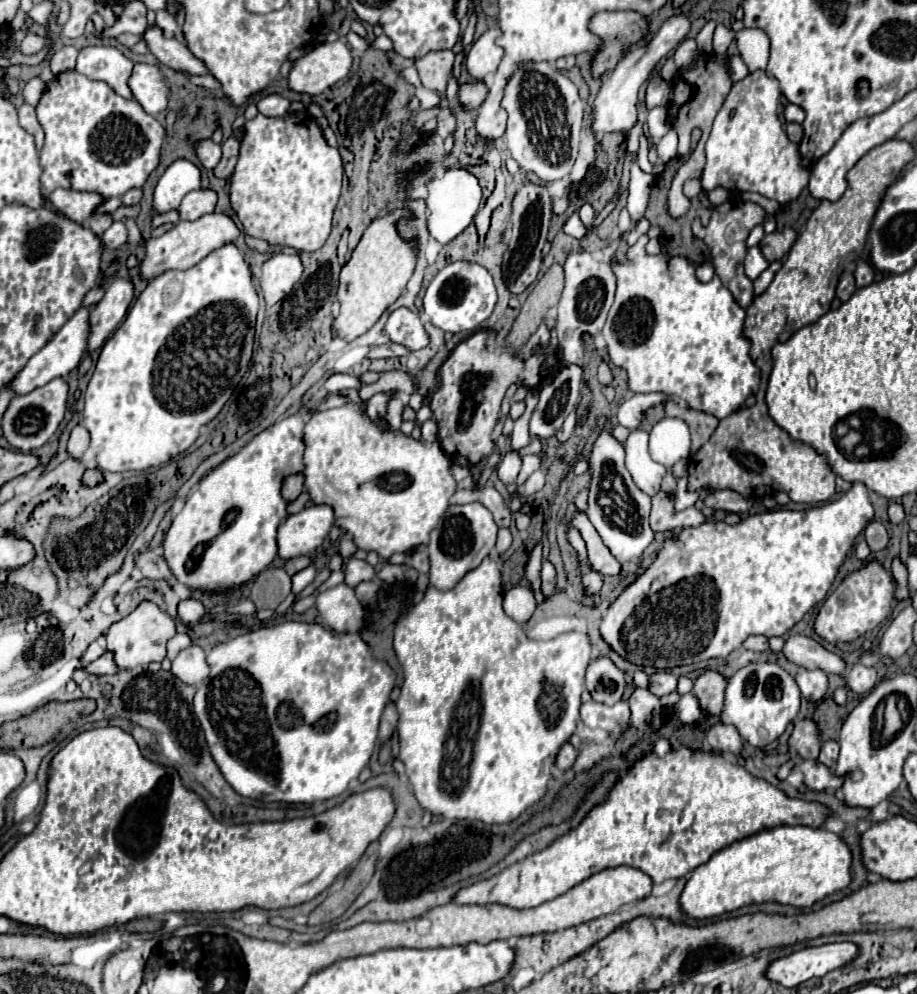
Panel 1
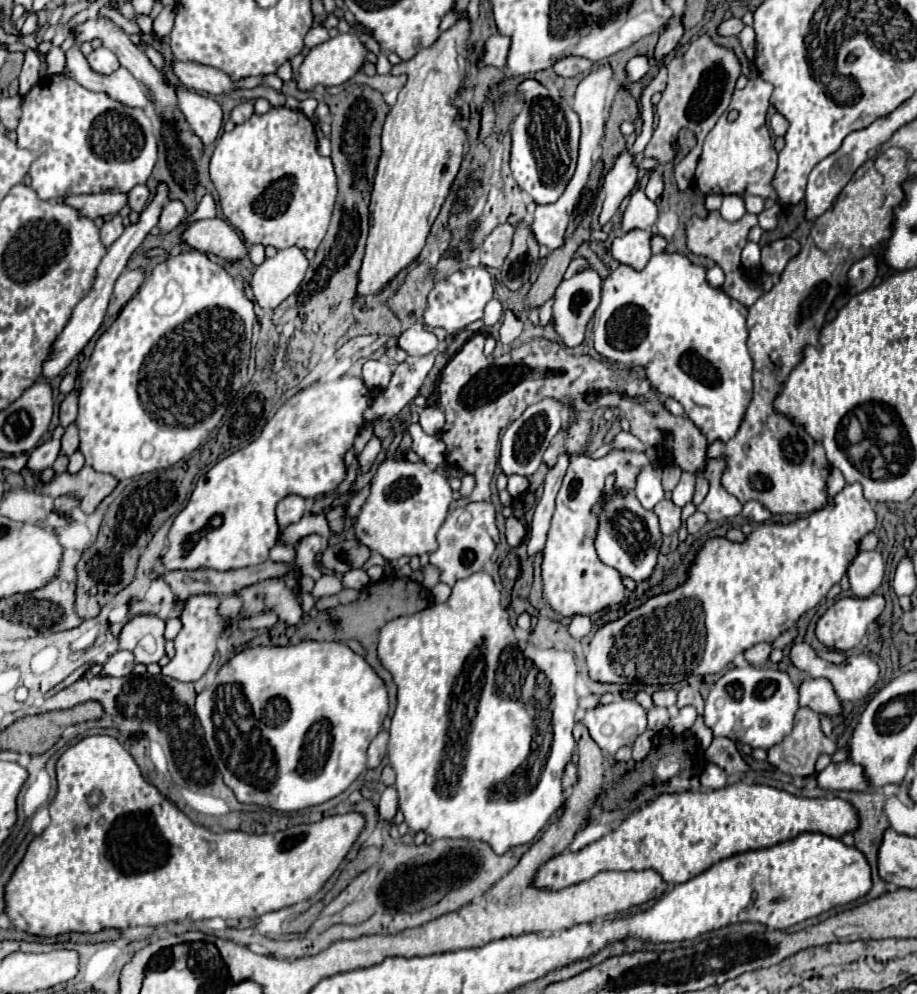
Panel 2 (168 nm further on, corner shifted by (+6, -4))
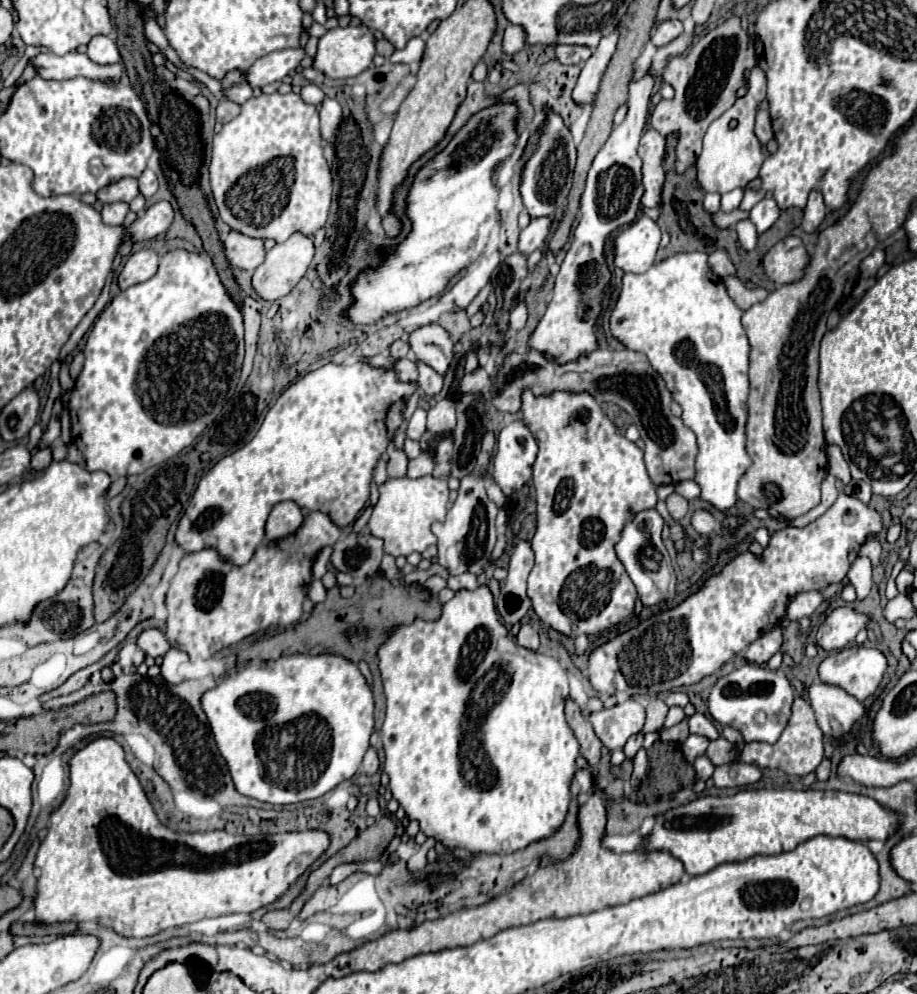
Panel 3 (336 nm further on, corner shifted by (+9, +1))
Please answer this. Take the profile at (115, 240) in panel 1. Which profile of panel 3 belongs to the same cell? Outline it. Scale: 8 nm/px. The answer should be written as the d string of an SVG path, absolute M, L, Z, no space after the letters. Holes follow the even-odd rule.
M121 201L119 203L105 203L101 215L107 225L121 225L125 221L127 211L129 211L127 203L121 203Z

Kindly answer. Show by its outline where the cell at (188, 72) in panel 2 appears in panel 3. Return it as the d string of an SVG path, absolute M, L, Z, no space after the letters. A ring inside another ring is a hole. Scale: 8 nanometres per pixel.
M303 47L269 53L261 59L257 59L255 65L247 73L241 73L241 71L227 73L227 77L223 79L223 85L229 87L233 83L247 81L251 87L265 87L265 85L269 85L273 81L281 81L285 75L289 75L301 63L303 57L305 57Z

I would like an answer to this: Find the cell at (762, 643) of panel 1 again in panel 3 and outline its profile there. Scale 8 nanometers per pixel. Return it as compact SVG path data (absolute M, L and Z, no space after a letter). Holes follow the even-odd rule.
M775 627L775 629L769 629L767 633L763 633L757 641L753 641L749 645L749 649L745 651L745 657L747 661L751 663L757 663L757 665L763 665L767 663L779 649L781 649L781 629Z

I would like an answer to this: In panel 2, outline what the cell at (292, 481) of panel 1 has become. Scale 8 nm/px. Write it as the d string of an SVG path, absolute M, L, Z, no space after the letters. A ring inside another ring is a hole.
M290 494L290 496L282 498L282 500L278 502L278 506L276 506L278 524L280 524L280 526L288 526L288 524L292 524L292 522L298 522L298 520L302 518L302 514L306 512L306 508L308 508L308 504L306 504L306 500L304 500L302 496Z

